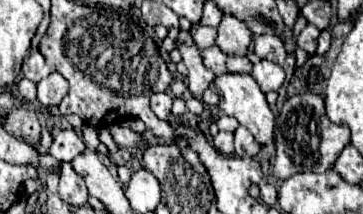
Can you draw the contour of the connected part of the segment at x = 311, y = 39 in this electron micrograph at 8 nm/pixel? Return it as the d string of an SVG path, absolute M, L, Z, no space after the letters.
M307 24L307 26L301 30L301 34L299 34L299 38L297 38L297 44L299 44L299 48L303 48L305 52L313 54L315 48L317 48L317 38L319 38L319 30L317 30L313 24Z

